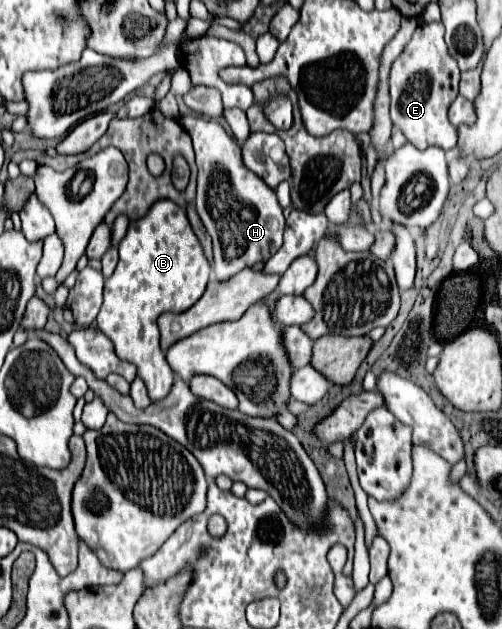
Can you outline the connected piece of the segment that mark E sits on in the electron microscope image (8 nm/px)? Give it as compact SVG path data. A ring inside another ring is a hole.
M442 22L418 26L390 70L390 118L418 150L426 150L426 146L440 146L444 150L456 148L458 134L446 114L450 102L458 96L458 82L460 70L456 60L448 54Z

